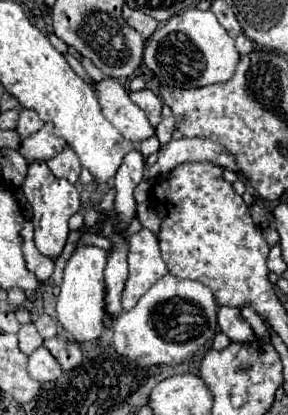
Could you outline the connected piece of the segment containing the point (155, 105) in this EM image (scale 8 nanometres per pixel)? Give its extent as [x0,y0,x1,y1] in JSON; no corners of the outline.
[130,88,162,126]

